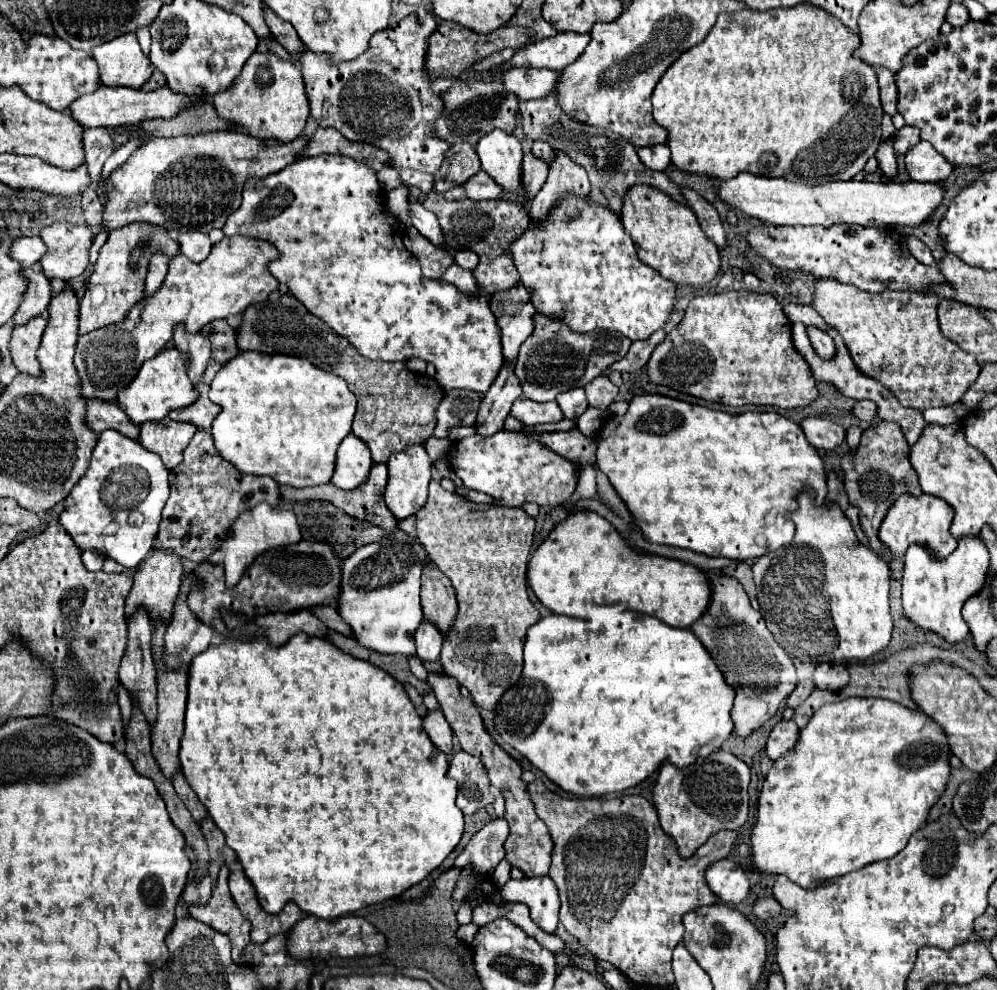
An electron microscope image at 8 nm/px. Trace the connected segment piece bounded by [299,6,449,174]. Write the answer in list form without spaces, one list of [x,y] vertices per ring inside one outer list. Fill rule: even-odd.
[[[431,6],[421,8],[415,14],[391,24],[383,32],[377,32],[363,56],[333,64],[327,54],[301,52],[299,64],[305,80],[305,90],[311,106],[311,116],[319,126],[329,126],[339,130],[351,142],[365,142],[381,148],[391,156],[391,168],[399,170],[419,170],[435,174],[449,150],[449,144],[435,134],[435,122],[443,114],[443,98],[433,90],[433,82],[427,74],[427,40],[435,32],[437,22],[431,16]]]

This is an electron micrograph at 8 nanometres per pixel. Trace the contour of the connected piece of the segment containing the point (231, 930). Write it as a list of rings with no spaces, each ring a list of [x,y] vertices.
[[[223,866],[219,872],[217,886],[213,888],[213,898],[209,900],[209,904],[207,906],[195,904],[189,908],[189,912],[193,918],[197,918],[203,924],[211,926],[213,930],[225,934],[233,946],[233,960],[239,966],[243,966],[245,964],[243,950],[247,944],[251,944],[251,938],[249,938],[251,922],[247,918],[243,918],[237,904],[233,902],[229,888],[227,888],[227,876],[229,876],[229,868]]]

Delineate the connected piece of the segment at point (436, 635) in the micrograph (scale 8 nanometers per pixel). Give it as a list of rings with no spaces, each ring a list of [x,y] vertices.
[[[423,622],[419,626],[419,632],[415,632],[415,644],[417,644],[419,660],[437,662],[439,654],[441,654],[441,646],[443,646],[443,636],[435,626]]]

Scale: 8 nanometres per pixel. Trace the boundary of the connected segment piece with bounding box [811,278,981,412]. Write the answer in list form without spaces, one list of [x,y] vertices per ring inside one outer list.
[[[831,278],[815,280],[813,300],[811,300],[811,308],[817,310],[827,324],[839,330],[859,370],[879,380],[883,386],[887,386],[903,406],[915,408],[919,412],[923,412],[925,408],[959,402],[963,394],[969,390],[969,386],[977,380],[981,370],[981,366],[975,362],[971,354],[963,352],[955,342],[943,336],[937,320],[937,304],[939,298],[929,294],[919,294],[919,292],[869,294],[869,292],[859,292],[849,284],[839,284],[837,280]]]

